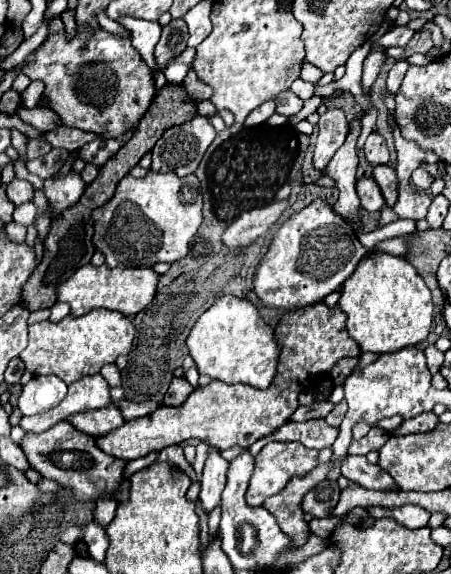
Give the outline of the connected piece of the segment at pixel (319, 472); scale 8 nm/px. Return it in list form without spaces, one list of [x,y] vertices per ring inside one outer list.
[[[319,464],[303,478],[293,476],[289,480],[289,484],[283,488],[283,492],[279,492],[277,496],[271,496],[263,502],[263,508],[267,508],[275,516],[279,528],[291,538],[295,548],[303,546],[311,534],[307,522],[303,520],[299,500],[305,496],[307,490],[311,490],[315,484],[325,480],[327,472],[329,472],[329,464]]]

